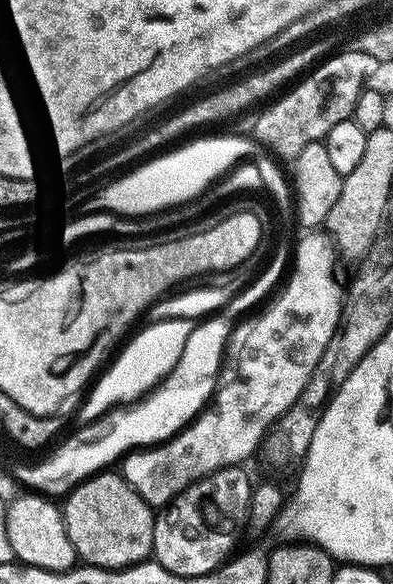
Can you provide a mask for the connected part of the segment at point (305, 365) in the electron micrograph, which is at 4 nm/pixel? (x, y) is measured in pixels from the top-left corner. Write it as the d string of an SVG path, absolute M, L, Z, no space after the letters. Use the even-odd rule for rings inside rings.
M305 233L297 251L295 247L295 258L287 275L289 284L280 288L281 296L253 324L242 322L234 326L225 352L220 382L205 410L172 439L166 439L148 449L134 449L124 456L119 467L120 474L128 479L139 497L143 497L143 501L147 501L150 507L164 508L193 483L224 467L244 464L244 459L252 455L254 458L266 431L284 411L295 405L299 393L303 393L307 381L311 381L311 373L315 373L315 365L319 365L319 357L323 357L323 349L327 349L327 341L331 341L341 320L341 304L345 301L346 292L343 283L337 280L337 255L338 248L328 234Z

